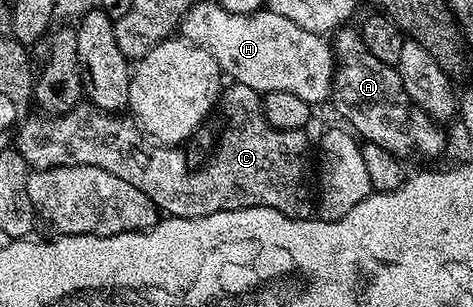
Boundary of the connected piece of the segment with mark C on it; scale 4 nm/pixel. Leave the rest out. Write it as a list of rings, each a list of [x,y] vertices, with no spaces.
[[[232,82],[223,87],[222,93],[218,99],[218,106],[224,109],[224,135],[220,138],[220,151],[212,158],[209,166],[204,166],[201,170],[188,171],[188,158],[183,154],[183,149],[173,148],[165,145],[144,146],[146,143],[146,135],[139,125],[131,117],[115,118],[112,114],[107,114],[104,110],[99,110],[96,106],[87,106],[81,104],[74,107],[68,114],[58,114],[51,119],[52,122],[48,126],[48,134],[40,134],[37,138],[24,138],[18,143],[21,151],[32,154],[44,154],[43,169],[49,170],[55,166],[97,166],[106,172],[114,172],[114,176],[126,180],[126,184],[134,184],[134,188],[138,188],[138,192],[146,192],[146,196],[150,196],[150,200],[156,206],[157,211],[163,212],[165,215],[173,218],[205,218],[206,216],[214,216],[223,210],[245,210],[251,206],[265,206],[271,210],[282,212],[288,218],[306,218],[311,219],[314,214],[314,146],[308,143],[307,133],[304,130],[279,130],[274,128],[266,120],[264,115],[264,99],[261,91],[254,88],[246,88],[246,84],[241,82]]]

